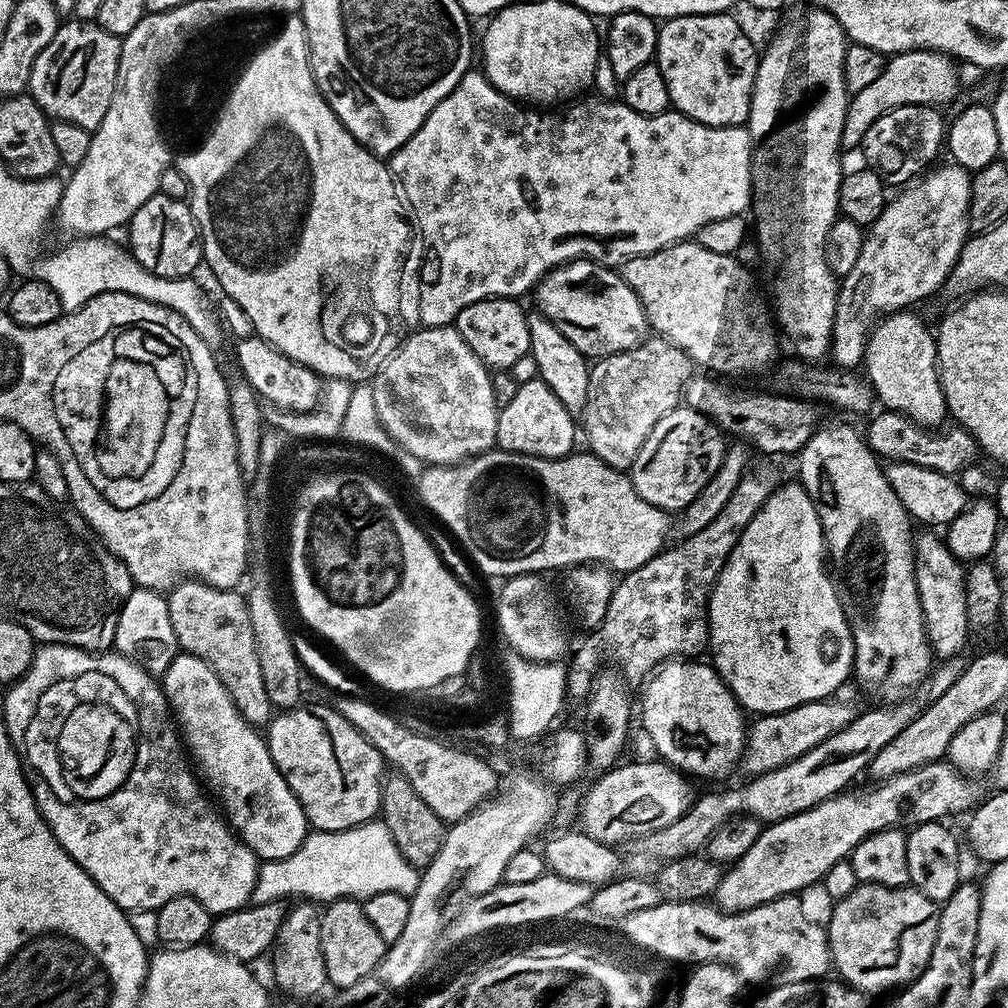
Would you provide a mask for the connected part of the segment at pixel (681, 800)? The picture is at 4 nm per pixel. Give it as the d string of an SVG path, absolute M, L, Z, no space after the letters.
M656 758L651 759L636 760L633 764L617 763L605 771L609 771L605 776L600 776L593 782L592 789L588 793L586 791L583 793L578 824L586 835L603 844L621 846L620 844L634 839L635 836L643 838L650 832L656 832L658 829L666 827L667 824L682 818L682 814L688 812L694 799L692 788L687 784L689 781L671 765Z

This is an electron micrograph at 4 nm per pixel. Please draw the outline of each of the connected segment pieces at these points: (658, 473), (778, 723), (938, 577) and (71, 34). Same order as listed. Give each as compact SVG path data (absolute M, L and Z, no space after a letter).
M681 406L670 410L654 430L650 438L642 442L638 458L634 458L630 469L632 485L650 506L663 508L676 514L694 502L700 491L716 475L723 462L726 436L708 417L694 409Z
M841 698L815 700L806 702L802 706L794 706L785 712L770 712L760 714L756 720L747 725L746 739L744 741L744 754L742 768L748 771L749 777L760 776L763 772L774 770L802 754L806 750L814 750L826 738L835 732L841 732L854 717L854 710Z
M924 530L914 540L914 578L918 586L918 598L924 615L924 629L928 635L928 645L932 648L933 657L940 660L955 660L961 655L960 651L968 644L968 619L966 618L966 594L964 593L964 573L961 561L957 560L951 552L946 550L943 539L940 540L934 533Z
M69 19L56 29L54 38L38 54L34 62L34 70L30 70L28 92L45 116L53 121L74 122L74 126L82 126L95 130L102 118L106 118L106 110L110 110L110 102L114 99L114 90L118 82L118 62L120 61L121 37L107 32L103 26L90 20Z

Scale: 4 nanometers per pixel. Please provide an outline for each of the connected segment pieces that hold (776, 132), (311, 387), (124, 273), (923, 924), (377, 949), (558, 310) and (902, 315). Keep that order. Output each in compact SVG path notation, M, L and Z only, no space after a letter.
M794 9L760 56L746 125L752 138L750 216L756 219L756 240L765 258L780 263L780 277L772 288L776 316L796 351L793 353L805 362L820 362L832 346L838 277L827 264L827 236L840 211L840 152L850 99L844 85L845 47L844 30L826 9Z
M258 335L237 339L235 344L236 364L240 367L239 375L257 396L270 399L286 411L308 412L316 408L320 402L322 380L315 372L294 362L294 358L282 354Z
M82 236L67 242L69 244L65 248L60 248L53 256L46 257L34 272L35 279L45 280L50 290L58 294L61 309L65 313L78 311L82 305L90 302L90 298L98 294L125 292L174 310L195 330L198 338L202 338L210 346L215 345L215 340L220 336L221 321L218 316L216 321L215 314L208 309L204 292L195 284L195 279L158 278L146 271L121 245L120 249L112 238Z
M860 882L833 906L826 922L837 975L868 996L907 987L927 966L937 937L939 903L912 885L886 887Z
M341 899L329 903L320 912L322 958L326 962L328 984L343 990L372 974L384 956L386 945L382 934L370 926L359 899Z
M571 260L568 264L563 264L562 266L552 269L552 271L545 274L540 280L540 283L536 285L534 289L534 297L535 296L536 304L540 307L537 308L539 315L544 316L550 322L554 322L558 326L558 330L562 330L562 334L566 334L566 338L570 338L570 342L573 346L586 358L599 358L602 356L609 356L615 352L625 352L631 348L637 348L650 332L648 320L644 316L644 311L642 310L642 302L638 302L634 290L630 290L630 286L624 280L623 275L621 275L619 271L613 270L611 267L595 264L593 260Z
M912 310L890 312L872 325L872 331L868 333L868 345L864 351L862 368L875 399L879 403L881 400L887 411L901 412L904 416L909 416L915 424L936 430L945 423L943 420L948 416L946 398L940 385L940 369L936 366L936 338L933 329L928 329L914 313Z

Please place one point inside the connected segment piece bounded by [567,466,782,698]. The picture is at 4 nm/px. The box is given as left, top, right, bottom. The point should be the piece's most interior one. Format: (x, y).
(659, 612)

